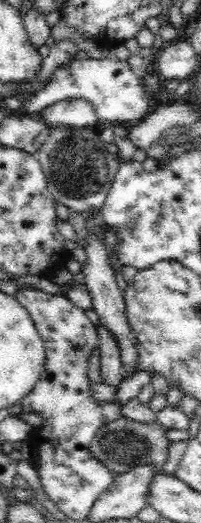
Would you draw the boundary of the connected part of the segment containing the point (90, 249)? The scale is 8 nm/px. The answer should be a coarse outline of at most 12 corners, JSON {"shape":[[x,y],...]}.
{"shape":[[93,235],[84,247],[84,288],[122,352],[123,379],[138,371],[137,336],[110,266]]}

